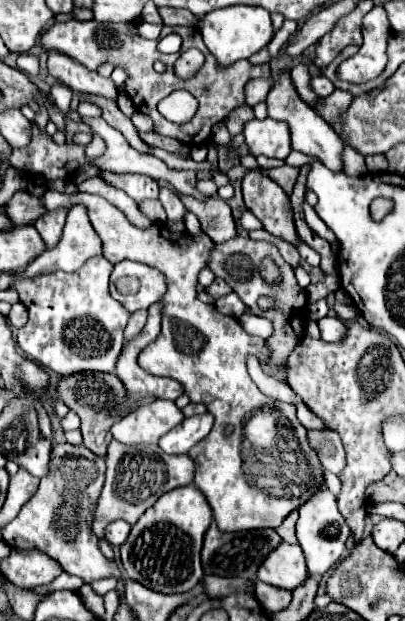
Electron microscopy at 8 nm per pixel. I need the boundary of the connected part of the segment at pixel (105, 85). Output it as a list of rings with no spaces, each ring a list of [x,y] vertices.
[[[49,53],[49,73],[69,85],[73,91],[105,97],[111,101],[117,101],[119,97],[119,89],[111,79],[101,77],[97,71],[87,71],[85,67],[79,67],[79,63],[63,53]]]

